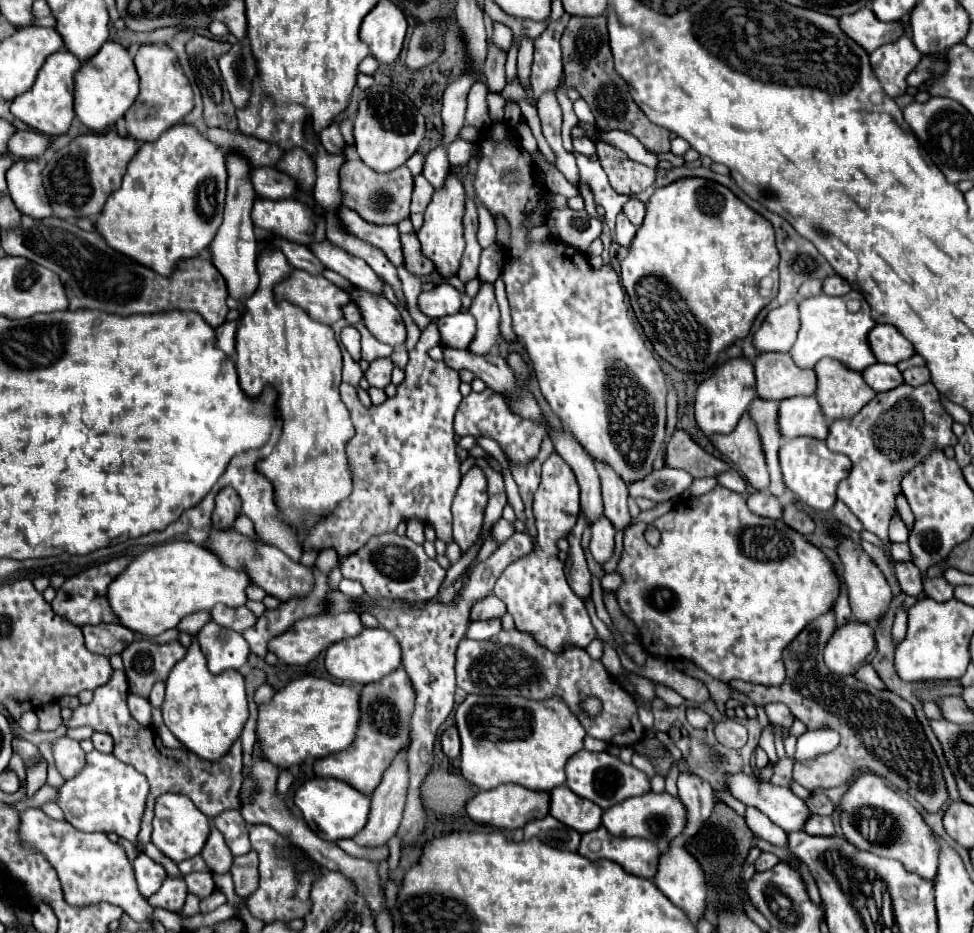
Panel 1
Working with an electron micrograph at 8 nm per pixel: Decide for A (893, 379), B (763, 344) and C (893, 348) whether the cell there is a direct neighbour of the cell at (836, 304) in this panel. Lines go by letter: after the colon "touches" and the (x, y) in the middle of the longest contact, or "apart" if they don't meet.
A: touches (868, 365)
B: touches (798, 326)
C: touches (869, 344)

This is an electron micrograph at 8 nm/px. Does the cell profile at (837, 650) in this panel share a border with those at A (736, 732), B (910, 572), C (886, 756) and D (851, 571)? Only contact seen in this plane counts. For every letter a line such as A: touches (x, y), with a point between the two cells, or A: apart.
A: apart
B: apart
C: touches (825, 662)
D: touches (862, 622)

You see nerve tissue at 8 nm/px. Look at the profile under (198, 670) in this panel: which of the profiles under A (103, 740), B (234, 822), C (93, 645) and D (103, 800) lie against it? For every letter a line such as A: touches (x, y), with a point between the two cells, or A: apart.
A: apart
B: apart
C: apart
D: apart

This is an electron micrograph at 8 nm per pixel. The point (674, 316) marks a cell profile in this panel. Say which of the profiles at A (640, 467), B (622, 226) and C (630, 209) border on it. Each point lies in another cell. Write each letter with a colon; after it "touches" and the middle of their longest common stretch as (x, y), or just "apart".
A: touches (647, 340)
B: touches (633, 236)
C: touches (644, 215)

